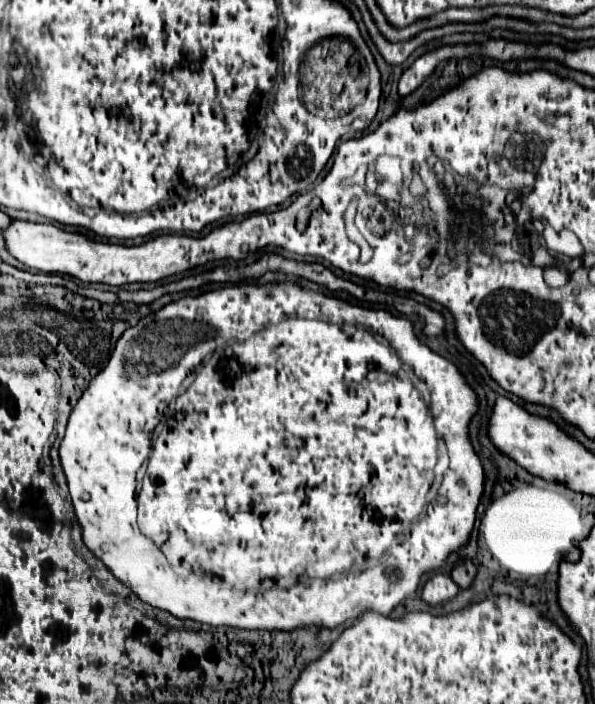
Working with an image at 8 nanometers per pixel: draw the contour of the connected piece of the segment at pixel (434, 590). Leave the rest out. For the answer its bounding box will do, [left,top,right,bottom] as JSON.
[422,573,460,605]

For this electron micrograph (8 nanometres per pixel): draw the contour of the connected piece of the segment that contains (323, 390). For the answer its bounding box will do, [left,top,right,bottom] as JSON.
[60,280,484,631]

